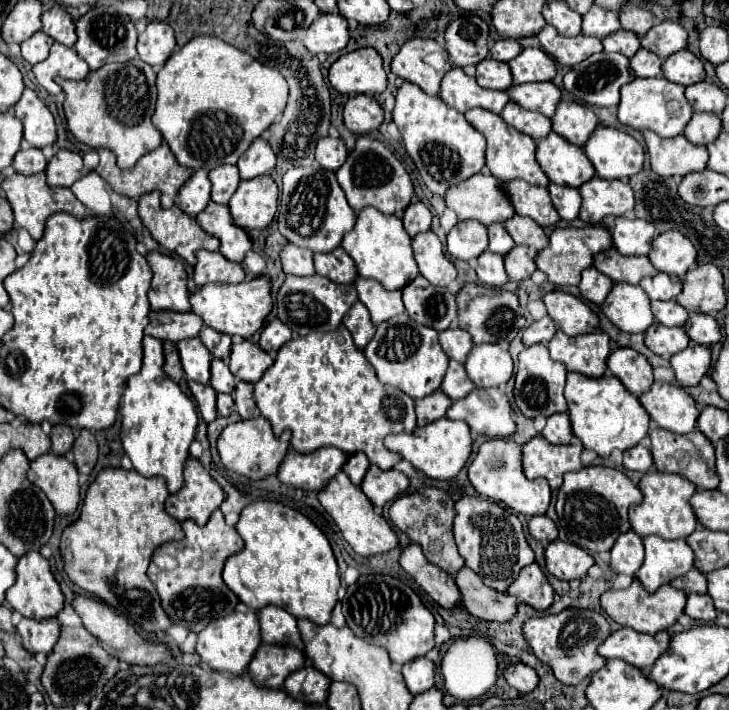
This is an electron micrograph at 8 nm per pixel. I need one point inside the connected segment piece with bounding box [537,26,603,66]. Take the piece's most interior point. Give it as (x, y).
(568, 51)

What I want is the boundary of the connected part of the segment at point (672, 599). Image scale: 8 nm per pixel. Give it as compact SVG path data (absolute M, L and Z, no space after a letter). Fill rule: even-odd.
M635 578L633 584L625 590L613 590L613 588L607 590L601 596L601 608L605 610L605 614L611 620L615 620L621 626L629 626L643 634L655 634L655 632L667 630L671 624L675 624L679 620L679 616L683 614L685 600L687 600L687 594L683 590L675 590L669 584L665 584L657 592L647 592Z

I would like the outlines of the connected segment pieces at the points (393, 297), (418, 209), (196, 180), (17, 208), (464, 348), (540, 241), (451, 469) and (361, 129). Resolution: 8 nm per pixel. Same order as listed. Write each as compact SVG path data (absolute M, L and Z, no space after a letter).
M357 278L355 282L359 300L369 308L373 324L381 324L383 320L389 320L391 316L399 316L405 312L405 306L401 302L401 290L387 292L377 280Z
M413 202L405 208L403 226L411 236L427 232L431 228L431 212L423 202Z
M197 170L183 184L183 188L177 194L177 202L179 202L179 208L193 218L199 212L203 212L203 208L207 208L207 204L211 202L211 180L205 170Z
M45 172L41 174L33 174L33 176L23 176L23 174L13 174L7 176L1 184L13 212L15 212L15 222L25 228L33 240L39 240L43 236L45 230L45 220L55 214L55 212L69 212L77 218L85 218L91 216L91 212L75 198L75 194L69 188L49 188L45 182Z
M449 328L445 332L439 334L439 342L441 342L441 348L445 350L445 354L461 364L465 364L471 348L473 348L473 340L471 340L471 334L463 332L461 328Z
M513 216L505 222L505 228L509 236L515 240L515 244L529 246L531 250L543 250L547 246L547 236L539 224L535 224L531 218L525 216Z
M439 418L439 420L435 420L423 428L417 428L411 434L389 434L385 438L385 444L387 444L387 448L391 448L391 452L399 452L401 458L409 460L417 470L421 470L429 478L451 480L467 464L467 460L471 456L473 440L469 434L469 426L465 422Z
M357 94L347 100L343 118L353 134L369 134L381 126L383 108L371 94Z

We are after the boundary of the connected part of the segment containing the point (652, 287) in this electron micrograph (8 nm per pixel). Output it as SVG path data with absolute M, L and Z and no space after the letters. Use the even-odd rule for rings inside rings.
M657 274L655 278L643 278L639 284L651 300L673 300L683 290L683 280L671 274Z

